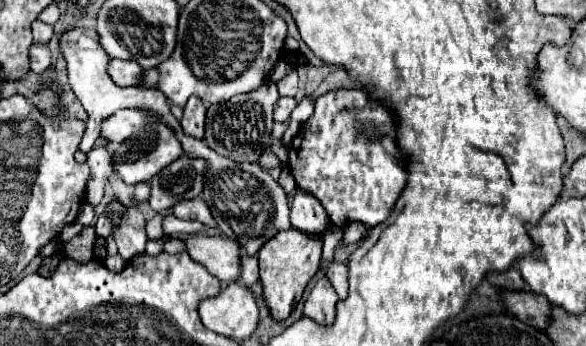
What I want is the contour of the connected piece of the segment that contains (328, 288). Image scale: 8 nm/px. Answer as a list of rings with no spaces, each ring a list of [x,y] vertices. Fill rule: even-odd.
[[[323,276],[305,302],[305,316],[313,318],[319,324],[329,324],[335,318],[337,300],[339,296],[333,292],[333,284],[329,284],[329,278]]]

